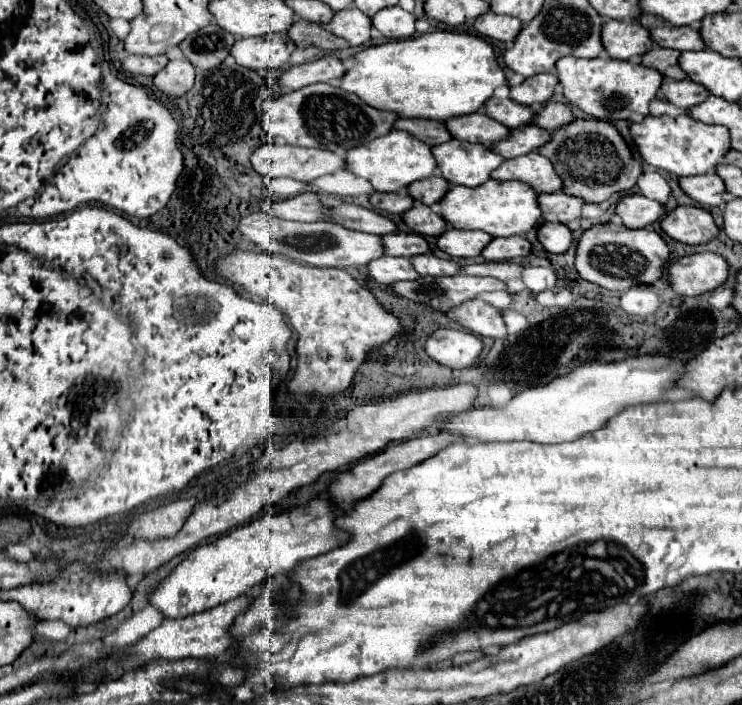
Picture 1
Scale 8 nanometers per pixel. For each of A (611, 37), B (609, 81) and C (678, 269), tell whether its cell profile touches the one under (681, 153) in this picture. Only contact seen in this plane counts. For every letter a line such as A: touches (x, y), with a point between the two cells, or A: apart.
A: apart
B: touches (640, 118)
C: apart

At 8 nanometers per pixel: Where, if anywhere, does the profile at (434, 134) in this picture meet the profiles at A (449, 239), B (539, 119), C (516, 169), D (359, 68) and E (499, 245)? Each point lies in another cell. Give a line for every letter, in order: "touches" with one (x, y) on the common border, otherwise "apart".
A: apart
B: apart
C: apart
D: touches (422, 119)
E: apart

